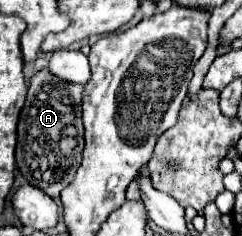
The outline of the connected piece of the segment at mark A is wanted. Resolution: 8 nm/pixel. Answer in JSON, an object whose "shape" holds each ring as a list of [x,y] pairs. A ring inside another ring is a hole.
{"shape":[[[46,70],[36,72],[30,78],[28,98],[18,122],[18,170],[32,186],[44,190],[50,198],[58,198],[60,192],[74,180],[74,174],[82,160],[82,150],[82,86],[58,80]]]}

